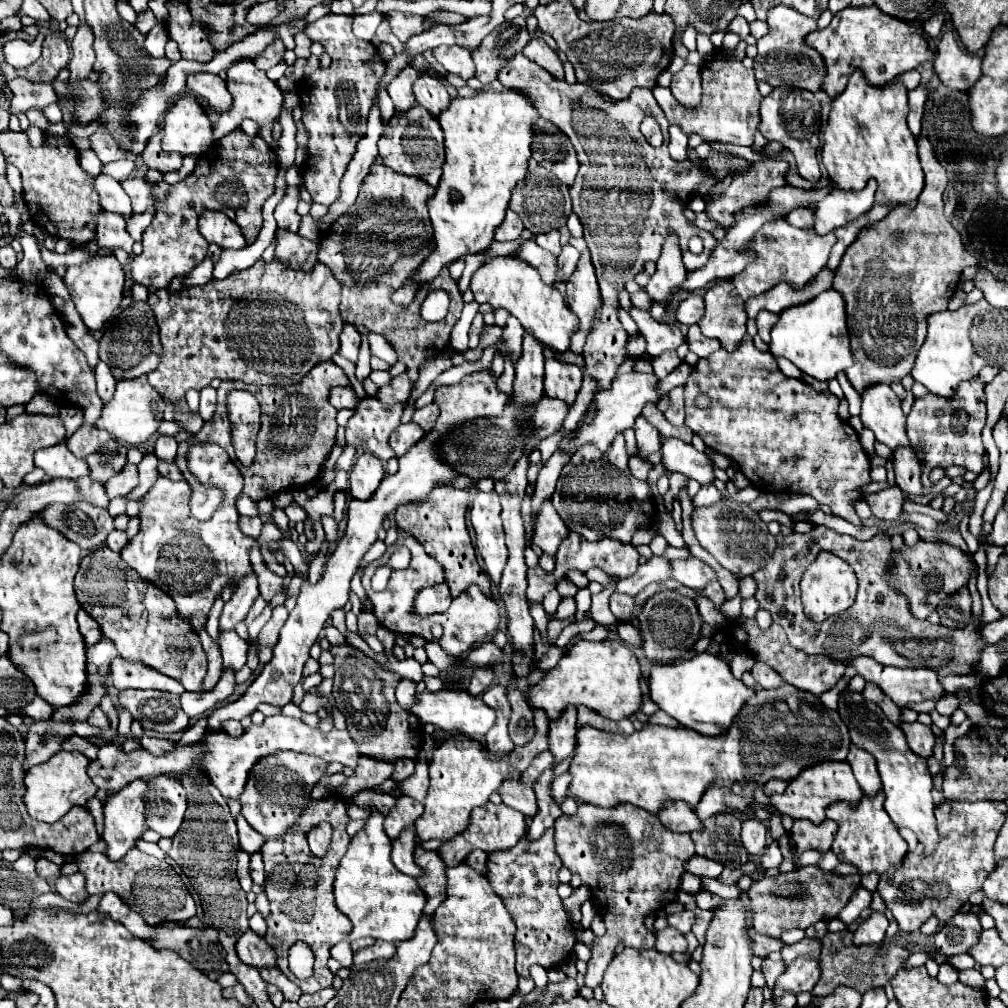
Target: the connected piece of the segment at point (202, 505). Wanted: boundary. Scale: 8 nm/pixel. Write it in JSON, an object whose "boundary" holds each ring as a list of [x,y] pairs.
{"boundary":[[[194,474],[186,476],[186,480],[188,480],[190,488],[192,488],[192,500],[190,500],[192,514],[198,520],[208,520],[216,512],[216,508],[222,504],[222,500],[224,500],[222,488],[206,486]]]}

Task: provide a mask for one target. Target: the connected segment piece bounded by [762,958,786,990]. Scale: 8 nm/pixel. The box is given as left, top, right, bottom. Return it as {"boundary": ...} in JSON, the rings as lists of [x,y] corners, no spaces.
{"boundary":[[[764,958],[764,962],[762,962],[762,972],[764,972],[764,978],[766,978],[766,984],[770,986],[770,990],[774,988],[774,984],[776,984],[776,978],[780,976],[780,972],[784,972],[786,970],[786,964],[780,960],[780,962],[774,962],[774,960],[770,960],[770,958]]]}

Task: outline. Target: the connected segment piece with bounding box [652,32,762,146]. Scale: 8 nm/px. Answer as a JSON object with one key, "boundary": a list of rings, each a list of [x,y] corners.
{"boundary":[[[726,32],[722,48],[726,50],[726,54],[714,54],[714,58],[706,60],[706,64],[702,66],[702,102],[698,108],[688,110],[684,108],[670,92],[670,88],[660,88],[656,86],[652,92],[660,104],[660,108],[664,110],[668,122],[680,124],[684,134],[688,132],[698,132],[706,142],[728,142],[728,144],[740,144],[740,146],[752,146],[754,142],[754,134],[758,130],[758,108],[760,108],[760,92],[756,86],[756,78],[754,78],[754,70],[752,68],[744,68],[742,60],[738,60],[732,50],[736,50],[740,38],[732,32]]]}

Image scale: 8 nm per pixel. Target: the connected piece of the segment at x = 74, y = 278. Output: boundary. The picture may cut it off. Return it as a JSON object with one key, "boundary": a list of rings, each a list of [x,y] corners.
{"boundary":[[[104,256],[94,258],[90,262],[84,262],[80,266],[70,266],[64,274],[64,284],[70,292],[70,298],[82,316],[84,324],[90,330],[102,330],[104,324],[114,316],[114,312],[120,308],[120,302],[124,298],[124,268],[116,260],[116,256]]]}

